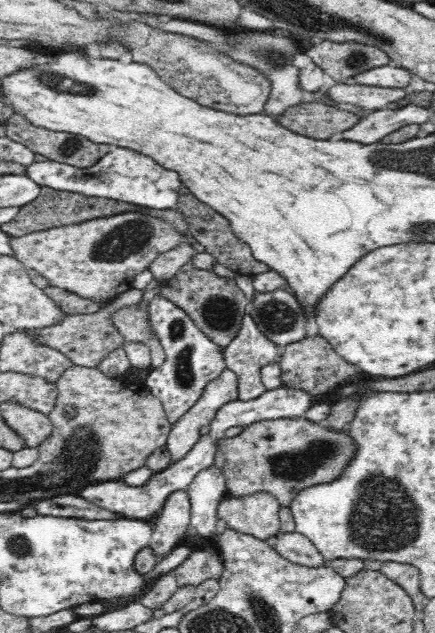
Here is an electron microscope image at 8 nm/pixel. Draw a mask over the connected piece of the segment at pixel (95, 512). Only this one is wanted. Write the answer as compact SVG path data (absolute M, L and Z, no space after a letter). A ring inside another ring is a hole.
M65 494L39 500L38 513L83 519L119 520L123 515L105 509L79 495Z

